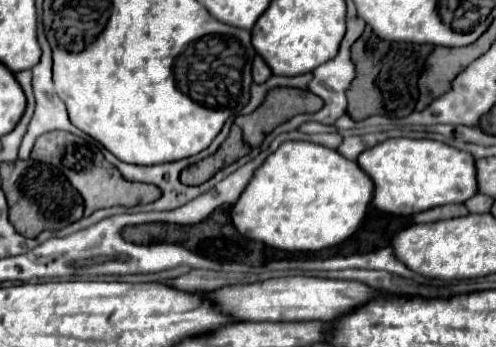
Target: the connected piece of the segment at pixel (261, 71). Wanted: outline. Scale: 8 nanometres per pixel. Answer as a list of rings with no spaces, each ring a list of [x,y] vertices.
[[[260,56],[254,58],[252,76],[254,76],[254,82],[256,82],[256,84],[262,84],[262,82],[266,82],[266,80],[272,76],[272,70],[266,66],[266,62],[264,62]]]

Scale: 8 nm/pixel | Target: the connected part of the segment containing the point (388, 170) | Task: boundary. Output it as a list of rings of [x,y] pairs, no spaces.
[[[390,138],[374,148],[368,148],[358,164],[374,180],[372,206],[396,214],[412,216],[422,210],[444,204],[464,204],[478,192],[476,160],[458,148],[436,140],[412,140],[412,138]]]

